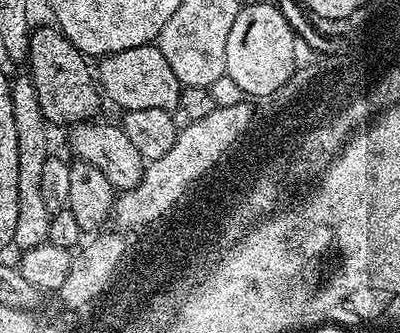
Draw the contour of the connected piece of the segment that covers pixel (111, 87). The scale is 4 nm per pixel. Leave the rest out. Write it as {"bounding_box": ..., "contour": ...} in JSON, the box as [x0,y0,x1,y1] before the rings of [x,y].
{"bounding_box":[97,44,180,111],"contour":[[[158,44],[142,45],[141,47],[129,47],[129,51],[117,51],[102,58],[97,65],[97,84],[107,97],[115,105],[120,105],[120,110],[145,111],[146,109],[166,109],[175,111],[179,108],[180,83],[177,75],[173,75],[173,67],[161,55]]]}

